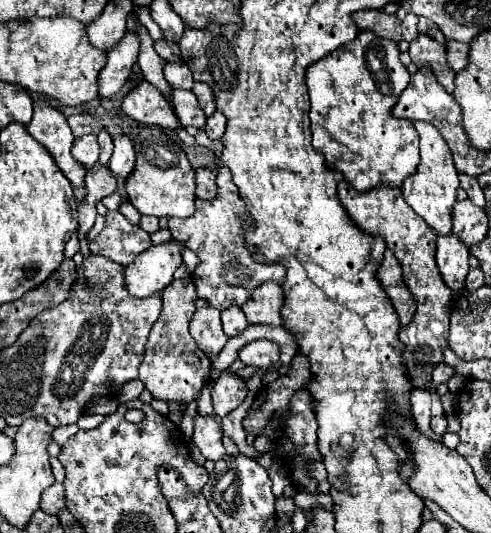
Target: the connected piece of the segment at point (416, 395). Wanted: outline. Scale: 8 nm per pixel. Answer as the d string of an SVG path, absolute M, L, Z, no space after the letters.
M412 389L410 393L410 405L412 405L412 415L418 423L418 427L428 433L430 438L435 441L442 442L442 436L434 435L430 429L430 399L432 399L432 391L428 389Z

